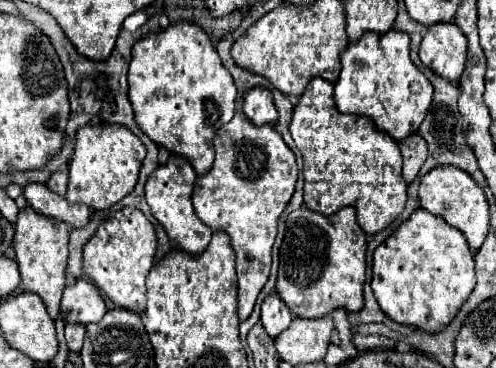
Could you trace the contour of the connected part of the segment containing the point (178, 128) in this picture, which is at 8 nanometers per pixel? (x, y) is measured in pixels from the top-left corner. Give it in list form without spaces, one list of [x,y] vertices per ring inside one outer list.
[[[176,22],[166,30],[150,32],[140,38],[132,48],[132,62],[128,68],[128,96],[134,108],[136,122],[140,130],[150,136],[156,144],[164,146],[168,152],[180,154],[190,160],[196,174],[208,172],[212,168],[212,136],[232,120],[236,110],[236,84],[230,72],[222,66],[222,60],[210,40],[210,36],[194,22]]]

